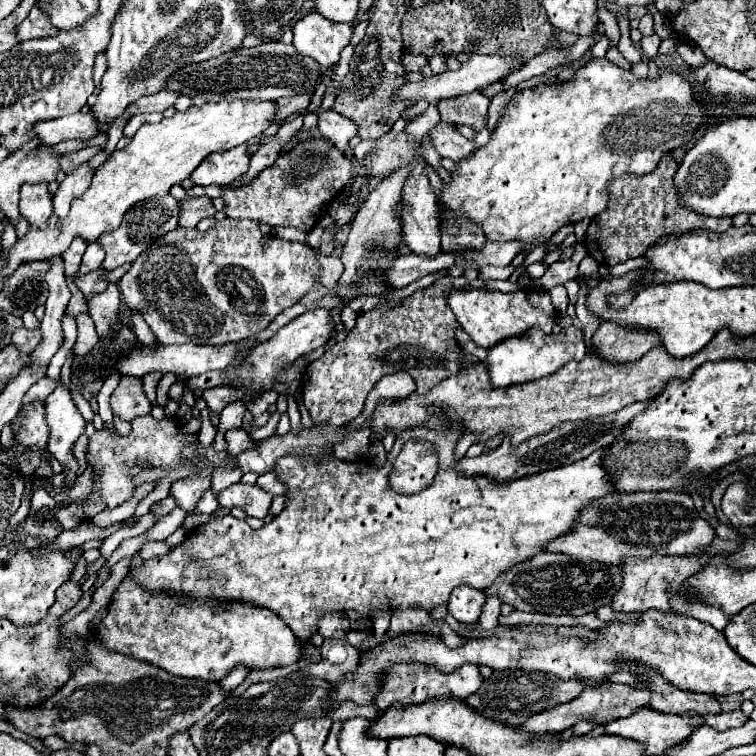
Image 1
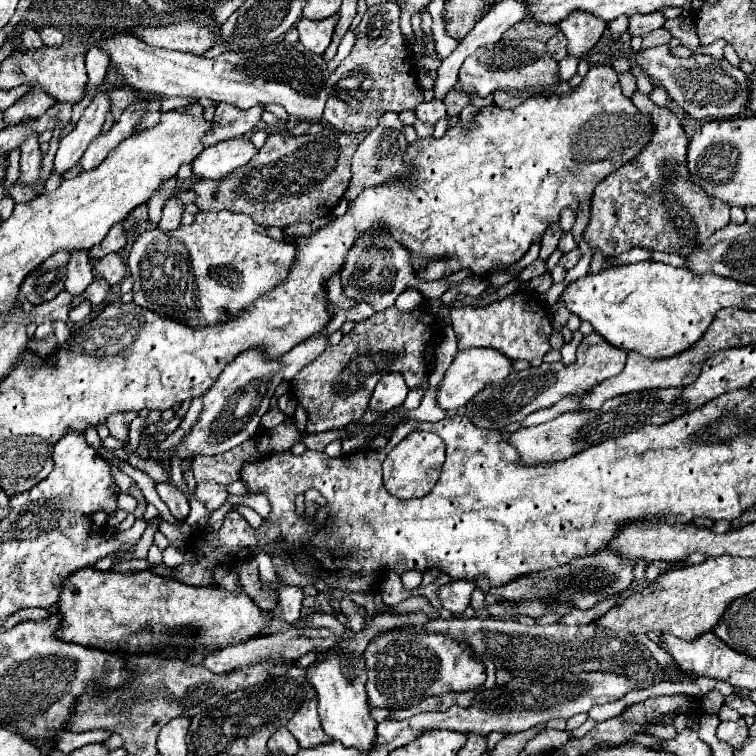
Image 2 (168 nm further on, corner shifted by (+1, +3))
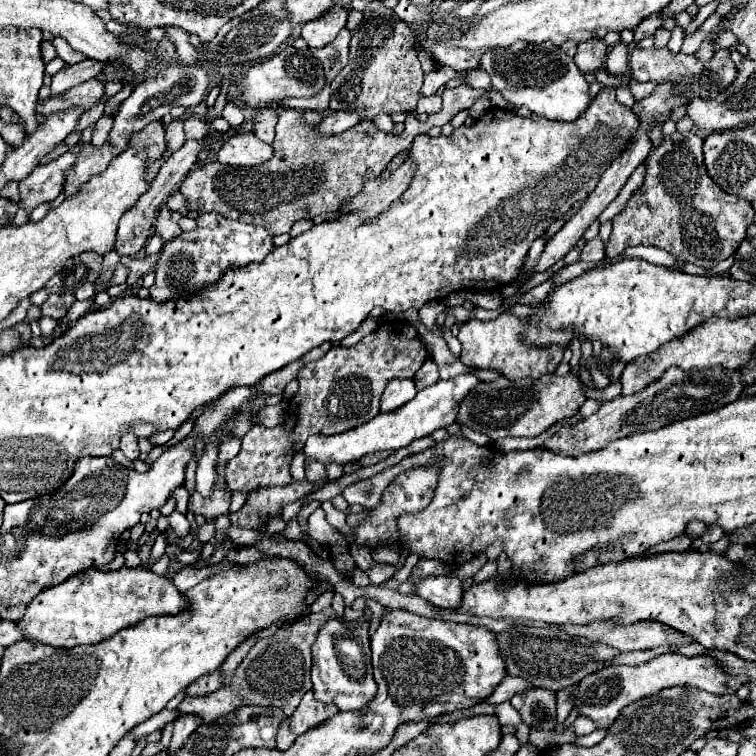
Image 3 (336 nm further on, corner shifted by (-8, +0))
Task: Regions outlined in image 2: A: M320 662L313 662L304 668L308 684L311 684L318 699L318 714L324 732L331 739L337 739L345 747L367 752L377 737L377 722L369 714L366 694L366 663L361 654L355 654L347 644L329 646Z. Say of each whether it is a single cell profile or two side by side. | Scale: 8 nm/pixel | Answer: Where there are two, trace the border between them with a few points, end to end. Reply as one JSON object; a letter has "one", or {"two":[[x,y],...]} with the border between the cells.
{"A":"one"}

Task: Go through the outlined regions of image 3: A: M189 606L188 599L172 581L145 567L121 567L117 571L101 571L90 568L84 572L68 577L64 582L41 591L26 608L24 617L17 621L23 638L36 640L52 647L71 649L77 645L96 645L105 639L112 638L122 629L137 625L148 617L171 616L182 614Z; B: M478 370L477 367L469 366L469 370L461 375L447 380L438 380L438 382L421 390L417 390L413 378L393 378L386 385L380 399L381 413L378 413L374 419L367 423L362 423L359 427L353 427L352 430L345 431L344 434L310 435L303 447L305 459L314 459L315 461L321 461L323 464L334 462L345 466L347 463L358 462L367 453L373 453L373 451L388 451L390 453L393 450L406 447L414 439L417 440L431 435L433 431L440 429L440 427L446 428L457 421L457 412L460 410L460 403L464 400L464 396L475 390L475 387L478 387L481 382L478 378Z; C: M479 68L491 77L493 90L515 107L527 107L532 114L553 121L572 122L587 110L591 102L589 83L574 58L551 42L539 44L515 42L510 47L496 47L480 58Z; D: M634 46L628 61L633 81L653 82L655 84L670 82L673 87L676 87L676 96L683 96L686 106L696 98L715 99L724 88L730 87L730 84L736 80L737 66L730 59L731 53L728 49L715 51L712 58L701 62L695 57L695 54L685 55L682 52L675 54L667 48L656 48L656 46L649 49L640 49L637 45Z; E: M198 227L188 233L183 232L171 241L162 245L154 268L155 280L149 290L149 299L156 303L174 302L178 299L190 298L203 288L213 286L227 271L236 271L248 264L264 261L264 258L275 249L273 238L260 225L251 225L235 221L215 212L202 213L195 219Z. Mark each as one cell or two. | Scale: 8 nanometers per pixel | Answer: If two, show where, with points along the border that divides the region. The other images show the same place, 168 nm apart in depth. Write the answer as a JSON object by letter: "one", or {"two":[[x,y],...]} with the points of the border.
{"A":"one","B":{"two":[[417,390],[416,394],[402,406],[394,410],[381,412]]},"C":"one","D":"one","E":"one"}

